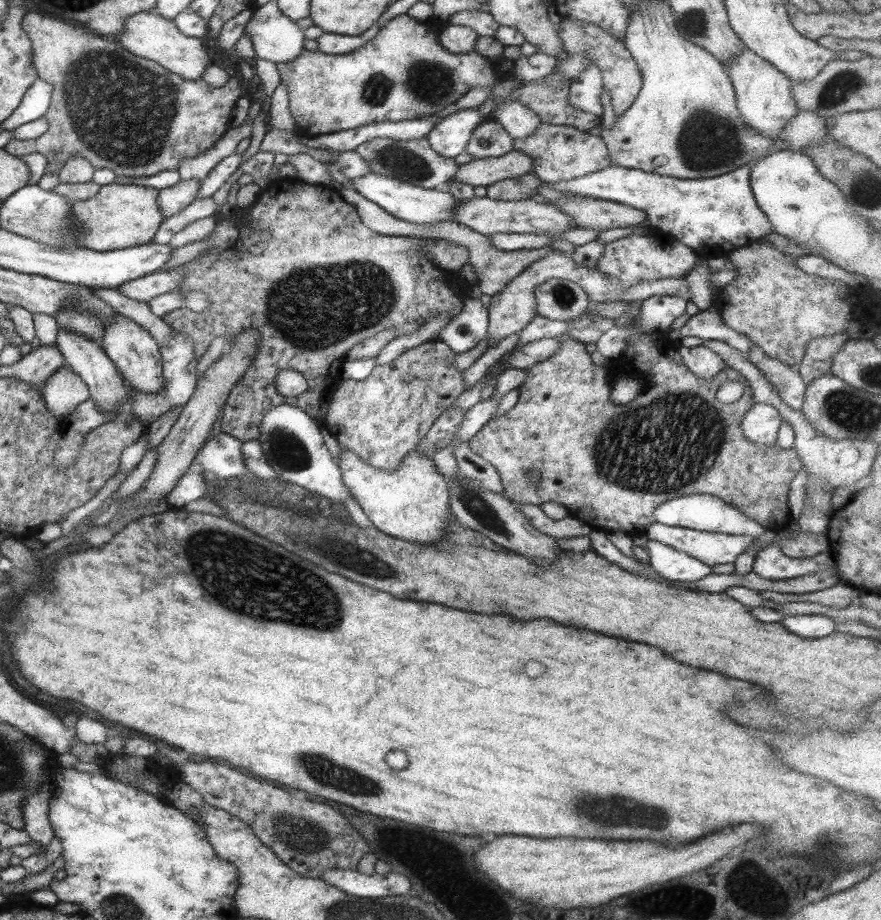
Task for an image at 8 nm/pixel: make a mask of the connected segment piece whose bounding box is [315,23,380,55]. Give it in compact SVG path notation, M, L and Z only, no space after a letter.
M375 23L371 28L365 30L357 36L336 35L331 33L323 33L315 39L318 50L331 54L347 54L357 50L361 45L373 40L379 32L380 27Z

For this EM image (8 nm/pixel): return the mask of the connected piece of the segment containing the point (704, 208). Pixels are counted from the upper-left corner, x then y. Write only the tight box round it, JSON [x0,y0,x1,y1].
[534,164,772,259]

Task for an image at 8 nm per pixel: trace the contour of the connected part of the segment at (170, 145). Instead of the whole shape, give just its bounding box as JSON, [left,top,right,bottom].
[2,12,243,176]

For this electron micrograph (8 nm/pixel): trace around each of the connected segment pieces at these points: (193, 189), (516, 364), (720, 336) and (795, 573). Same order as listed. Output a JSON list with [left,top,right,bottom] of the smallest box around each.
[[158,179,201,218],[508,338,560,370],[677,308,753,353],[752,539,837,581]]

